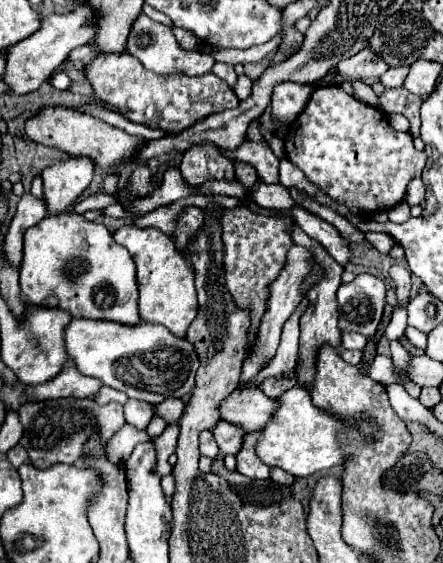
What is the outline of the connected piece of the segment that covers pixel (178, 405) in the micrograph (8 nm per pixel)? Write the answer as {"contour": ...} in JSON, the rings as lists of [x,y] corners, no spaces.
{"contour":[[[172,398],[164,400],[162,404],[156,406],[156,414],[162,416],[164,420],[170,420],[170,422],[178,420],[182,416],[182,410],[184,410],[184,402],[182,400],[172,400]]]}

